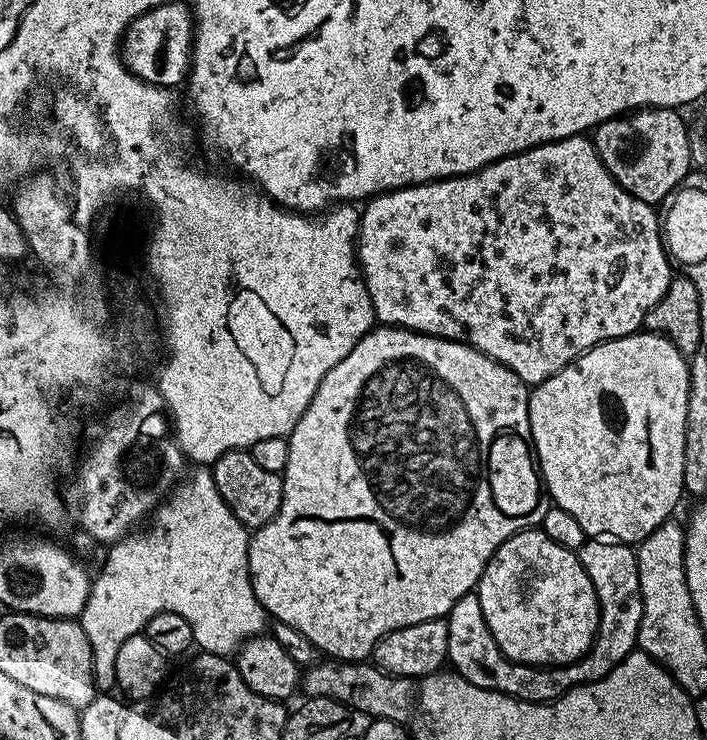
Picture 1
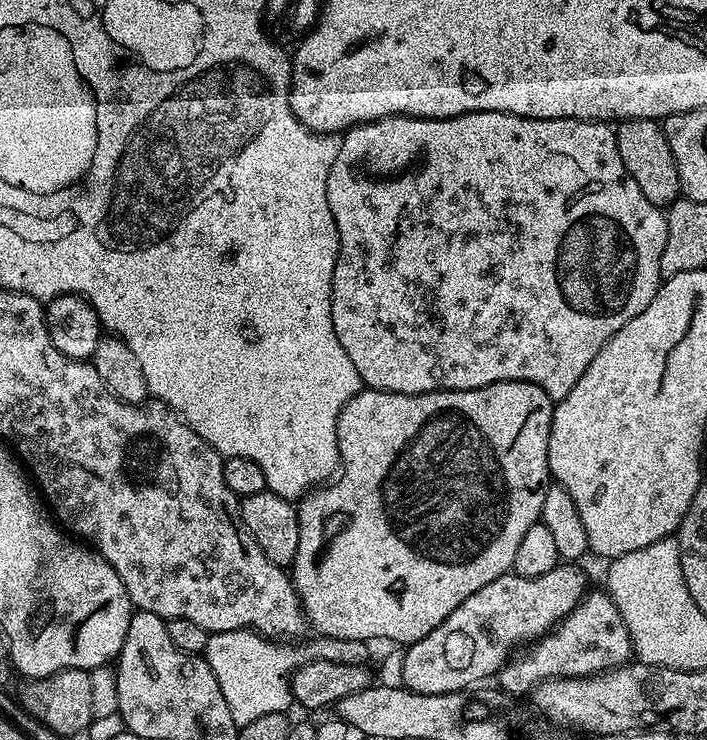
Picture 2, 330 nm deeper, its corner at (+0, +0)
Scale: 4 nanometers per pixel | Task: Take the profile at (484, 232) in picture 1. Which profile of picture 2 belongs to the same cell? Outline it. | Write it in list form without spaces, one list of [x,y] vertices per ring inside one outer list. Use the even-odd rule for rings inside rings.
[[[471,112],[471,113],[470,113],[470,114],[458,114],[458,115],[457,115],[457,116],[451,116],[451,117],[450,117],[450,118],[418,118],[418,117],[417,117],[417,116],[383,116],[383,117],[382,117],[382,119],[381,119],[381,120],[371,120],[371,121],[370,121],[370,122],[366,122],[366,123],[365,123],[365,124],[356,124],[356,125],[354,125],[354,126],[353,126],[353,128],[349,128],[349,129],[348,129],[348,131],[347,131],[347,132],[345,132],[345,133],[343,133],[343,135],[341,135],[341,136],[340,136],[340,149],[339,149],[339,150],[338,150],[338,158],[334,158],[334,166],[330,166],[330,178],[326,178],[326,202],[330,202],[330,214],[334,214],[334,226],[338,226],[338,242],[339,242],[339,243],[340,243],[340,249],[339,249],[339,250],[338,250],[338,262],[337,262],[337,263],[336,263],[336,265],[335,265],[335,266],[334,266],[334,282],[333,282],[333,283],[332,283],[332,301],[331,301],[331,302],[330,302],[330,314],[331,314],[331,315],[332,315],[332,321],[333,321],[333,322],[334,322],[334,334],[338,334],[338,342],[342,342],[342,350],[346,350],[346,354],[347,354],[347,355],[348,355],[348,357],[349,357],[349,358],[350,358],[350,362],[354,362],[354,370],[358,370],[358,374],[359,374],[359,375],[360,375],[360,382],[361,382],[361,385],[364,385],[364,386],[367,386],[367,387],[370,387],[370,388],[373,388],[373,389],[374,389],[374,390],[382,390],[382,391],[383,391],[383,392],[393,392],[393,393],[394,393],[394,394],[426,394],[426,393],[427,393],[427,392],[443,392],[443,391],[444,391],[444,390],[474,390],[474,389],[475,389],[475,388],[481,388],[481,387],[482,387],[482,386],[490,386],[490,385],[491,385],[491,384],[493,384],[493,383],[494,383],[494,382],[510,382],[510,381],[511,381],[511,380],[517,380],[517,381],[518,381],[518,382],[530,382],[530,383],[531,383],[531,384],[533,384],[533,385],[534,385],[534,386],[538,386],[538,387],[539,387],[539,388],[541,388],[541,389],[542,389],[542,390],[546,390],[546,394],[547,394],[547,395],[548,395],[548,397],[549,397],[549,398],[550,398],[550,399],[552,399],[552,401],[554,401],[554,402],[555,402],[555,401],[558,401],[558,400],[561,400],[561,399],[562,399],[562,398],[566,398],[566,394],[570,394],[570,390],[574,390],[574,382],[578,382],[578,378],[582,378],[582,374],[586,374],[586,366],[590,366],[590,362],[594,362],[594,354],[598,354],[598,350],[602,350],[602,346],[606,346],[606,342],[607,342],[607,341],[608,341],[608,340],[609,340],[609,339],[610,339],[610,338],[614,338],[614,334],[618,334],[618,330],[622,330],[622,326],[626,326],[626,322],[630,322],[630,318],[634,318],[634,317],[635,317],[635,316],[637,316],[637,315],[638,315],[638,314],[642,314],[642,310],[646,310],[646,306],[650,306],[650,302],[651,302],[651,301],[652,301],[652,299],[653,299],[653,298],[654,298],[654,294],[655,294],[655,293],[656,293],[656,292],[657,292],[657,290],[659,290],[659,288],[660,288],[660,286],[661,286],[661,283],[662,283],[662,277],[661,277],[661,274],[660,274],[660,263],[661,263],[661,262],[662,262],[662,250],[663,250],[663,249],[664,249],[664,247],[665,247],[665,246],[666,246],[666,234],[667,234],[667,233],[668,233],[668,218],[667,218],[667,215],[665,215],[665,213],[664,213],[664,212],[663,212],[663,211],[662,211],[662,210],[661,210],[661,209],[660,209],[660,207],[659,207],[659,206],[657,206],[657,204],[655,204],[655,203],[654,203],[654,202],[650,202],[650,198],[646,198],[646,194],[642,194],[642,190],[638,190],[638,182],[634,182],[634,178],[630,178],[630,170],[626,170],[626,166],[625,166],[625,165],[624,165],[624,163],[623,163],[623,162],[622,162],[622,154],[618,154],[618,142],[617,142],[617,141],[616,141],[616,134],[615,134],[615,131],[613,131],[613,129],[612,129],[612,128],[611,128],[611,127],[609,127],[609,125],[608,125],[608,124],[607,124],[607,123],[604,123],[604,122],[601,122],[601,121],[599,121],[599,120],[539,120],[539,119],[538,119],[538,118],[522,118],[522,117],[521,117],[521,116],[515,116],[515,115],[514,115],[514,114],[506,114],[506,113],[505,113],[505,112]]]

